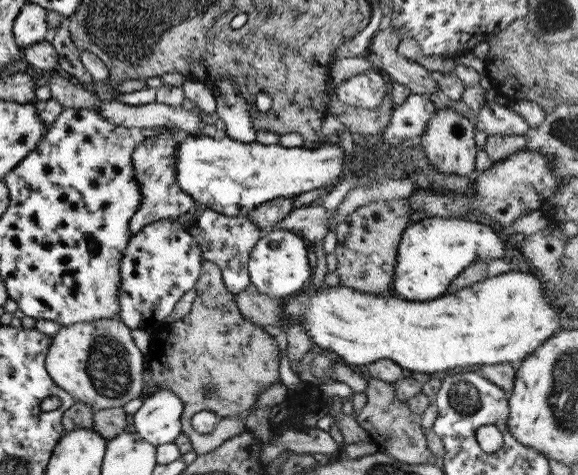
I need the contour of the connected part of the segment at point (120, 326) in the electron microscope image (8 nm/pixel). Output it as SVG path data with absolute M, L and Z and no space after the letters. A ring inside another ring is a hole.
M120 318L100 319L63 326L49 346L45 367L58 387L94 410L123 407L141 397L144 357Z

